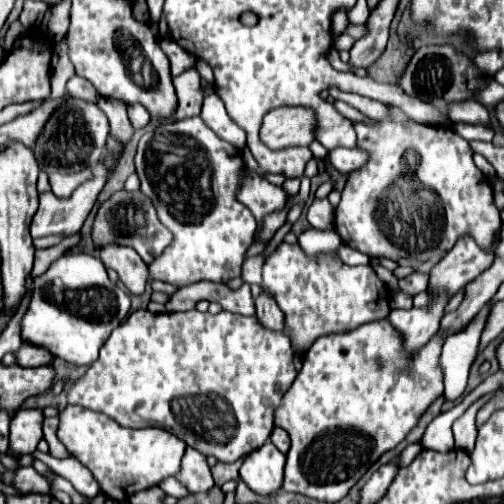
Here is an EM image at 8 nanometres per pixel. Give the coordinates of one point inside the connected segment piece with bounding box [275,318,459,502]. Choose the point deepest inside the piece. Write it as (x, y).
(355, 398)

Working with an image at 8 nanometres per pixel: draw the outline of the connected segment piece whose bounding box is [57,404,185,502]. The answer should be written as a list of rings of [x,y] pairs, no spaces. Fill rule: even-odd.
[[[69,404],[63,410],[57,436],[65,444],[69,454],[91,470],[101,492],[115,502],[125,502],[135,492],[153,488],[181,472],[185,444],[163,428],[121,428],[107,416]]]

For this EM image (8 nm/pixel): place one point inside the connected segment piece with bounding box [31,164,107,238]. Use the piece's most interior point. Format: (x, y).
(54, 216)

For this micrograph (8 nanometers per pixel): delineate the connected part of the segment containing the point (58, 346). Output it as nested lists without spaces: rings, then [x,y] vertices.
[[[63,254],[43,276],[35,278],[33,298],[21,322],[21,336],[25,342],[43,346],[69,364],[91,366],[111,330],[125,320],[129,308],[129,294],[109,280],[97,256]]]

